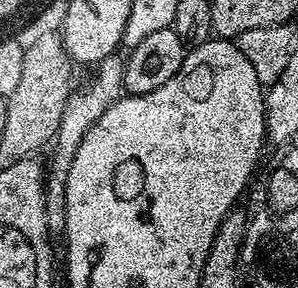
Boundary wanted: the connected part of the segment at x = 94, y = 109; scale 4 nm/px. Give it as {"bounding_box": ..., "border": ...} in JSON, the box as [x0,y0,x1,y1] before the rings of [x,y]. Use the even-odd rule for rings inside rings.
{"bounding_box":[45,56,124,239],"border":[[[118,56],[106,57],[98,65],[94,66],[91,78],[83,86],[72,88],[69,99],[65,103],[65,115],[61,115],[61,127],[55,134],[54,144],[59,145],[59,150],[55,153],[55,162],[49,165],[49,176],[45,181],[47,190],[47,232],[52,238],[59,239],[67,232],[67,172],[73,163],[73,155],[77,155],[77,147],[81,147],[81,139],[117,103],[119,98],[124,96],[123,88],[123,67],[124,62],[118,61]]]}

